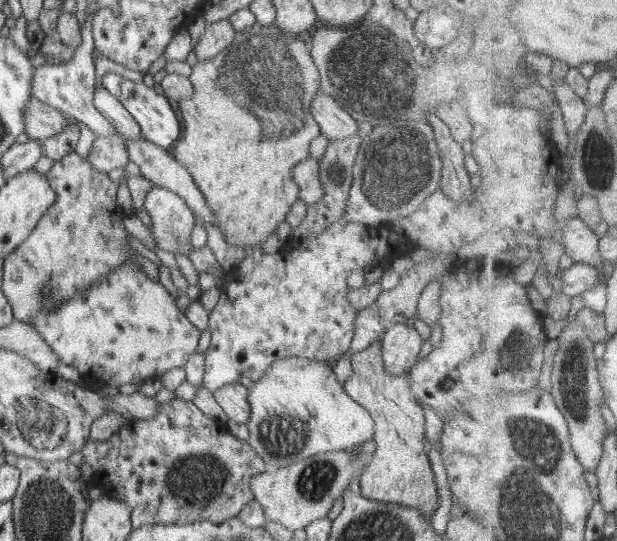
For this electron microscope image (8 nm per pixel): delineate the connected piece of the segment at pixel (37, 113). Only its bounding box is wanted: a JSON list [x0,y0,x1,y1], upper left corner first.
[22,97,70,141]

